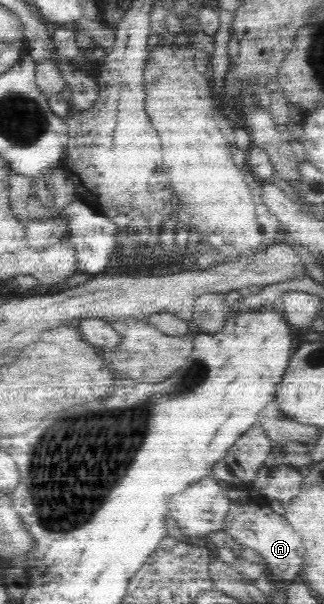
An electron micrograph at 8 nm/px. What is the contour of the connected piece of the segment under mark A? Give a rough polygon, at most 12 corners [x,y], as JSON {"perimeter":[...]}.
{"perimeter":[[232,498],[221,535],[257,550],[272,581],[307,564],[284,516]]}

